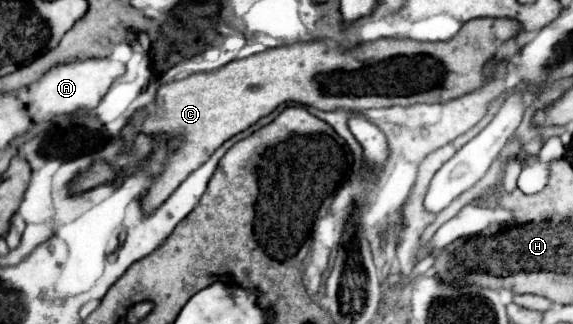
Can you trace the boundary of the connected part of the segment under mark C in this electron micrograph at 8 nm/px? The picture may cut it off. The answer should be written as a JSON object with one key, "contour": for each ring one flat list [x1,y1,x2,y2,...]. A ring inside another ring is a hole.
{"contour":[[479,18,469,20,461,32,449,42,415,42,415,40,397,40,397,38,381,38,375,42,361,44,353,48,353,52,339,52,329,48,323,42,297,42,291,46,271,48,261,54,253,54,243,60,233,60,213,72,191,74,183,80,175,80,159,86,153,108,141,108,133,114,131,122,121,130,121,140,127,148,133,146,139,134,157,134,165,136,165,144,177,140,177,148,167,152,163,170,159,176,153,176,151,186,141,194,141,208,145,216,151,216,173,192,175,188,203,162,211,158,211,154,231,136,243,132,251,124,255,124,261,116,271,114,277,106,285,102,299,102,303,106,313,106,319,110,369,110,369,108,385,108,385,106,411,106,411,104,435,104,447,102,469,92,483,88,493,74,493,68,499,62,509,62,511,56,519,52,517,38,521,34,519,22,511,18]]}

